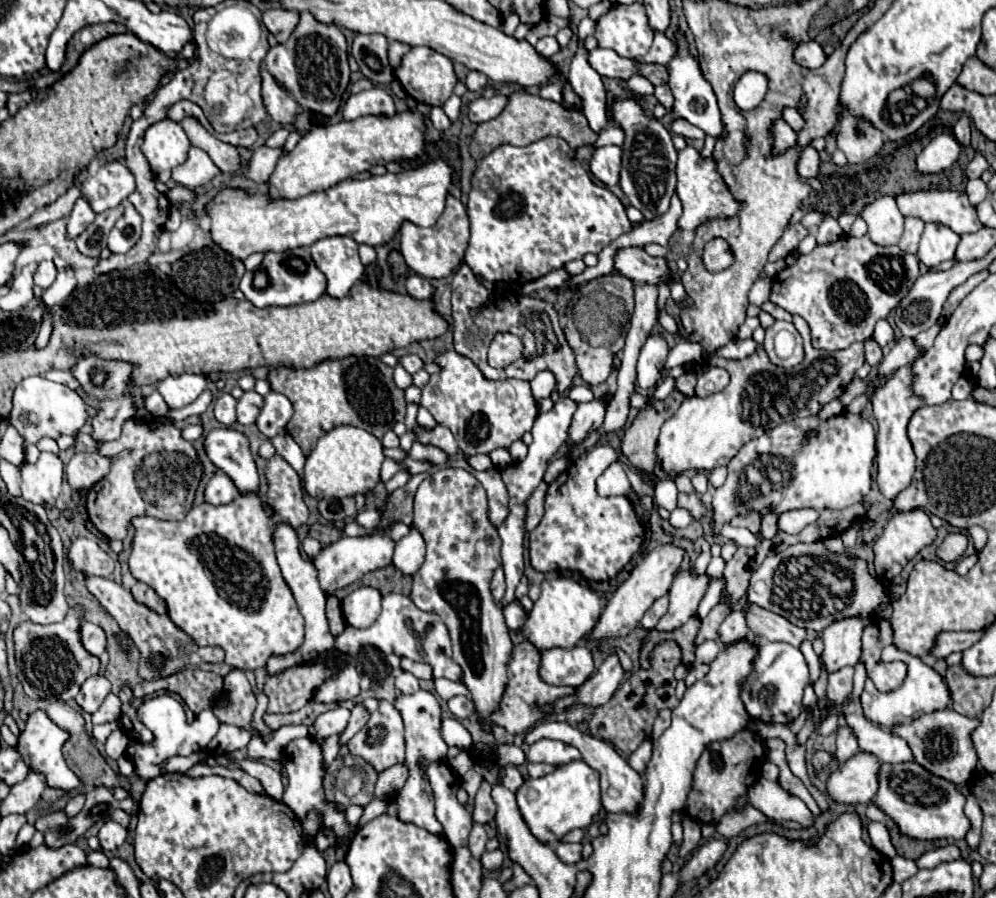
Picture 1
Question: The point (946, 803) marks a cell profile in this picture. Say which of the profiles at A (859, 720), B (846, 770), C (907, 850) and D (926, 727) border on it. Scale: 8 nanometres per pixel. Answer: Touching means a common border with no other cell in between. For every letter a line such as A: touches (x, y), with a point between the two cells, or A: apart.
A: touches (897, 763)
B: touches (877, 782)
C: touches (906, 834)
D: touches (934, 775)

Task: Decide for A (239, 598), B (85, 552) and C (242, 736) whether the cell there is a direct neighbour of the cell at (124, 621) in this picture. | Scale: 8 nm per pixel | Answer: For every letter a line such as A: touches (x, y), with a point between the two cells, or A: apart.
A: touches (193, 639)
B: touches (98, 576)
C: apart

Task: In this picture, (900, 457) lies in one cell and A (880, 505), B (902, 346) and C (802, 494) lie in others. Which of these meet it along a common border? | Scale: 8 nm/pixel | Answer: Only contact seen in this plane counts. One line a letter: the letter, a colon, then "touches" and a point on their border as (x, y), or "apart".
A: touches (878, 485)
B: touches (894, 372)
C: touches (875, 448)

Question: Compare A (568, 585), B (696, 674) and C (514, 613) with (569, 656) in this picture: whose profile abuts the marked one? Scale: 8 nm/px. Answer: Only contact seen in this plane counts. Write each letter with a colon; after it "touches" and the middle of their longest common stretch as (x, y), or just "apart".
A: touches (560, 647)
B: apart
C: apart

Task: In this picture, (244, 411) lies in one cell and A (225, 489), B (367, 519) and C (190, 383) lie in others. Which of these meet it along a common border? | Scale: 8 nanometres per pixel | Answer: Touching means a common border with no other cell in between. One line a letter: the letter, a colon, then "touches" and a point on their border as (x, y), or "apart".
A: apart
B: apart
C: apart

